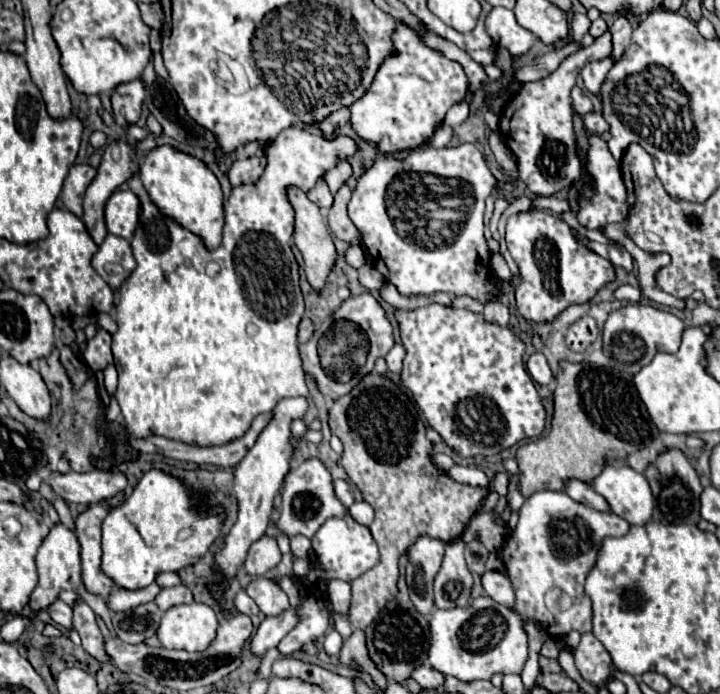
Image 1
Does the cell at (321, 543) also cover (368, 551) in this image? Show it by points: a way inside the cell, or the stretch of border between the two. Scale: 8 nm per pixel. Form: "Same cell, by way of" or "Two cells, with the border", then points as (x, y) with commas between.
Same cell, by way of (354, 546)

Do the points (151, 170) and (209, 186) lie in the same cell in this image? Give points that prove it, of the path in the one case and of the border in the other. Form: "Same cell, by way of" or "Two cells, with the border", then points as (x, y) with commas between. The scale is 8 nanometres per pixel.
Same cell, by way of (177, 184)

